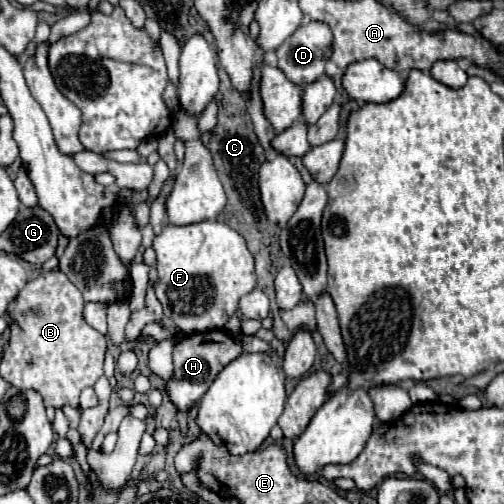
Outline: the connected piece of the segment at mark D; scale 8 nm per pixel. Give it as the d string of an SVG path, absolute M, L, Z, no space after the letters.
M323 22L299 26L295 34L277 48L279 70L305 88L325 74L327 58L331 56L331 30Z

